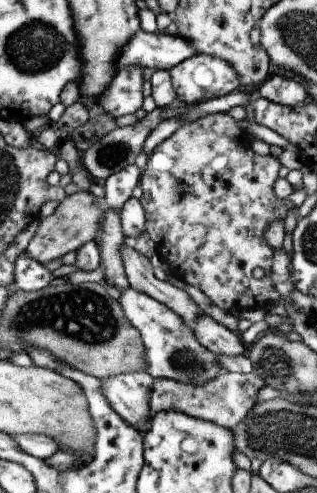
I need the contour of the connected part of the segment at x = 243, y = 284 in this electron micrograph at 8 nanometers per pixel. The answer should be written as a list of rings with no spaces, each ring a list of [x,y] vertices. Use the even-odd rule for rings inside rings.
[[[218,113],[218,115],[208,115],[204,119],[198,119],[182,125],[177,129],[170,137],[162,141],[152,153],[150,153],[147,159],[147,164],[144,168],[144,173],[141,174],[140,187],[142,187],[143,194],[141,196],[140,203],[145,211],[145,231],[150,235],[150,239],[155,243],[155,253],[161,259],[162,263],[166,263],[169,267],[169,273],[178,279],[194,285],[196,289],[200,289],[213,305],[217,305],[222,311],[238,311],[241,313],[244,309],[258,309],[265,308],[267,306],[279,306],[281,308],[283,301],[280,293],[278,293],[274,287],[274,283],[271,279],[272,269],[272,257],[274,257],[274,249],[266,243],[264,239],[264,233],[268,229],[268,225],[280,221],[280,219],[286,219],[286,215],[295,209],[297,209],[290,200],[287,198],[278,199],[274,195],[274,182],[280,177],[278,171],[281,164],[276,156],[267,154],[265,156],[256,154],[251,147],[252,135],[248,133],[239,122],[236,122],[232,116],[228,113]],[[260,267],[264,271],[264,277],[262,279],[256,279],[254,277],[254,269]]]

